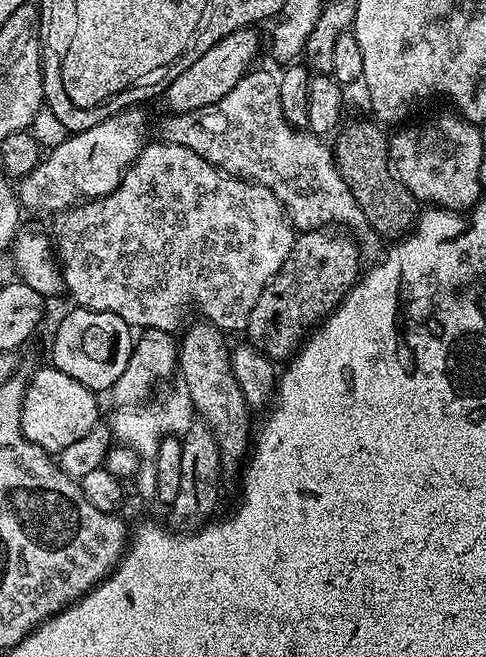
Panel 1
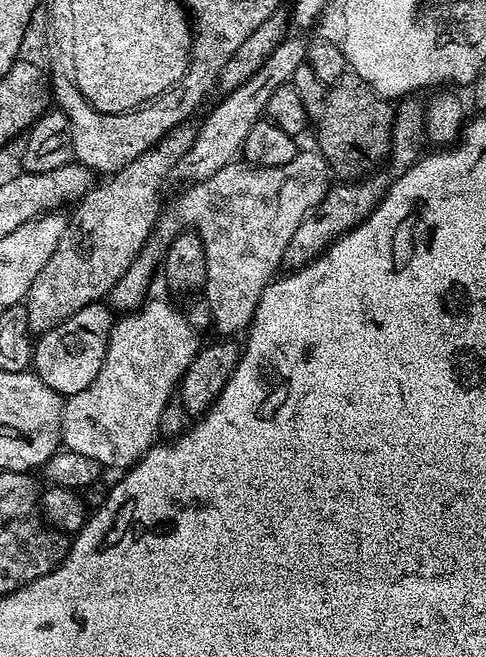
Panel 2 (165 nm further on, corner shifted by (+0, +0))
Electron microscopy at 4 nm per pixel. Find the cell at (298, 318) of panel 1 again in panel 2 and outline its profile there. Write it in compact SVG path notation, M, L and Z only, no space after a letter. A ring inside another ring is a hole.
M404 98L399 101L392 118L392 150L379 170L365 175L355 182L336 182L329 187L328 193L315 210L308 213L307 218L294 230L294 238L290 238L286 246L283 267L288 270L305 268L311 260L324 255L339 236L345 236L352 228L357 228L372 211L380 204L388 187L395 182L410 166L415 164L422 155L420 143L425 143L424 114L426 111L419 99ZM381 171L381 172L380 172ZM376 172L376 173L375 173ZM373 175L373 176L372 176Z

